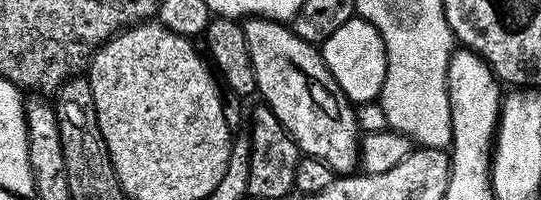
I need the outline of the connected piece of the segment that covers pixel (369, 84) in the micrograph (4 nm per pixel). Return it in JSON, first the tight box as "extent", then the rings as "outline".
{"extent":[320,16,388,103],"outline":[[[359,16],[349,19],[321,44],[320,51],[340,89],[352,103],[371,102],[379,97],[384,87],[388,61],[385,56],[385,42],[372,24]]]}

